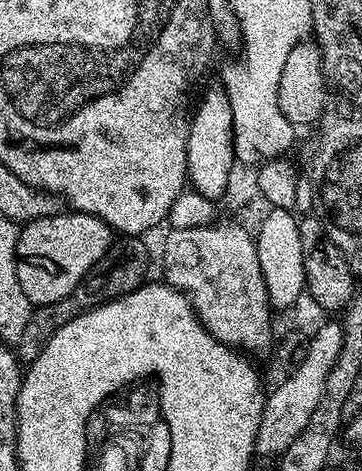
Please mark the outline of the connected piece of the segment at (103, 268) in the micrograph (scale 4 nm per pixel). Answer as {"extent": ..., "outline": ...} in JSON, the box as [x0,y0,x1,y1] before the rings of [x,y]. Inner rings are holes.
{"extent":[17,237,151,365],"outline":[[[119,237],[111,244],[111,250],[81,282],[75,286],[75,291],[69,293],[61,301],[56,303],[44,303],[36,306],[31,312],[29,321],[25,325],[25,333],[21,333],[21,341],[17,344],[17,354],[19,362],[23,365],[30,365],[37,361],[41,349],[49,345],[53,333],[69,321],[73,321],[85,311],[92,311],[94,307],[100,307],[110,299],[119,299],[123,295],[133,293],[138,287],[144,286],[148,282],[147,270],[151,267],[151,255],[147,252],[147,247],[143,244],[144,240],[139,237]]]}

